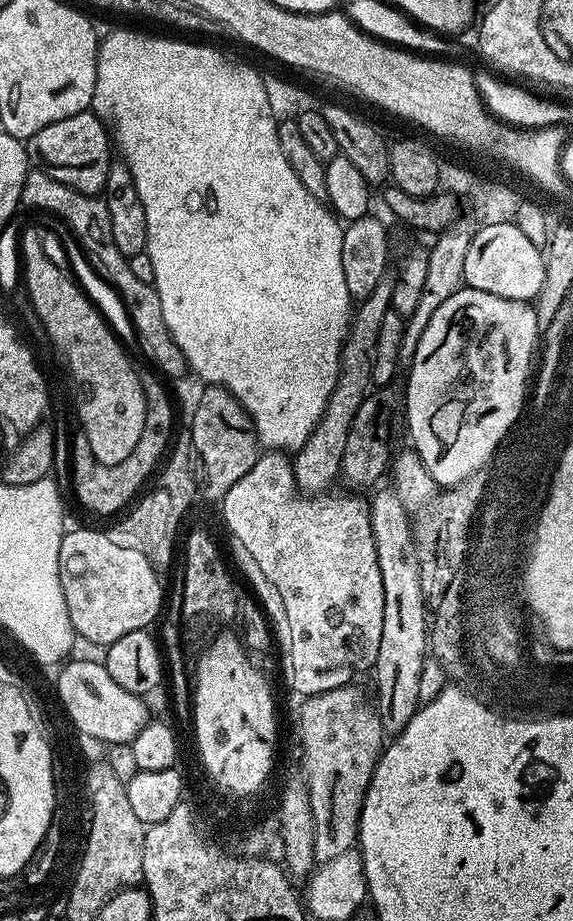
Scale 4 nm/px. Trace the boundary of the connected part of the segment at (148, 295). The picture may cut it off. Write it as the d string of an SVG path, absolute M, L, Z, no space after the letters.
M36 166L26 174L26 182L22 182L20 203L25 209L41 208L44 212L52 212L48 214L68 225L90 266L120 295L136 332L135 343L138 347L140 346L141 350L153 360L151 363L165 377L187 373L189 366L184 360L182 350L178 350L174 338L168 333L155 287L142 282L134 275L134 270L130 270L128 257L124 256L122 250L118 250L118 246L114 243L114 234L110 231L110 210L106 210L106 202L100 196L87 196L74 190L63 182L58 182L58 178L50 178L50 174L45 172L43 167Z

